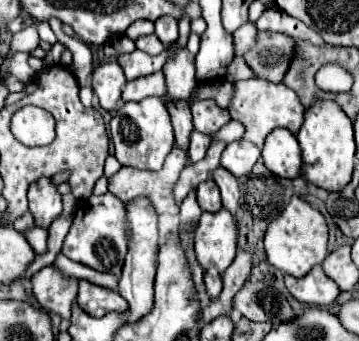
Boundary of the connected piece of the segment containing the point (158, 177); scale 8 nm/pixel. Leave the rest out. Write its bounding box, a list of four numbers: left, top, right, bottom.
[108,146,188,245]

